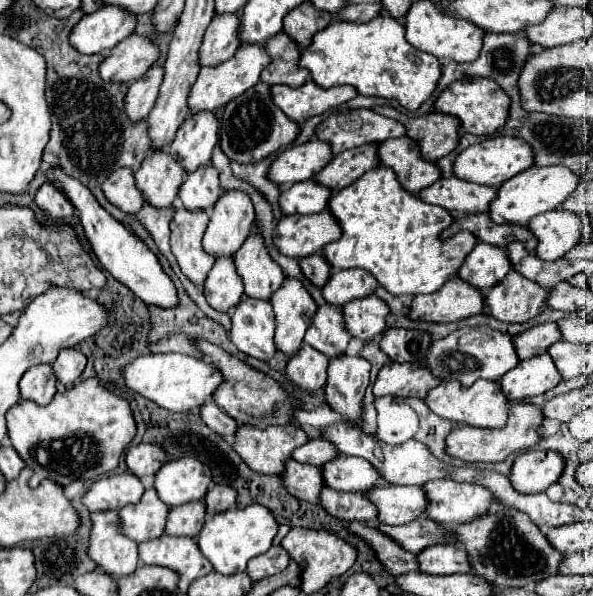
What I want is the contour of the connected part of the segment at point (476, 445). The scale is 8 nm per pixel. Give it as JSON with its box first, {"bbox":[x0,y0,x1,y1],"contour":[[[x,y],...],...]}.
{"bbox":[447,402,543,462],"contour":[[[519,402],[509,408],[509,420],[503,428],[475,428],[475,426],[457,426],[447,436],[447,452],[465,462],[501,462],[513,452],[529,450],[539,444],[539,428],[543,424],[543,412],[535,404]]]}

